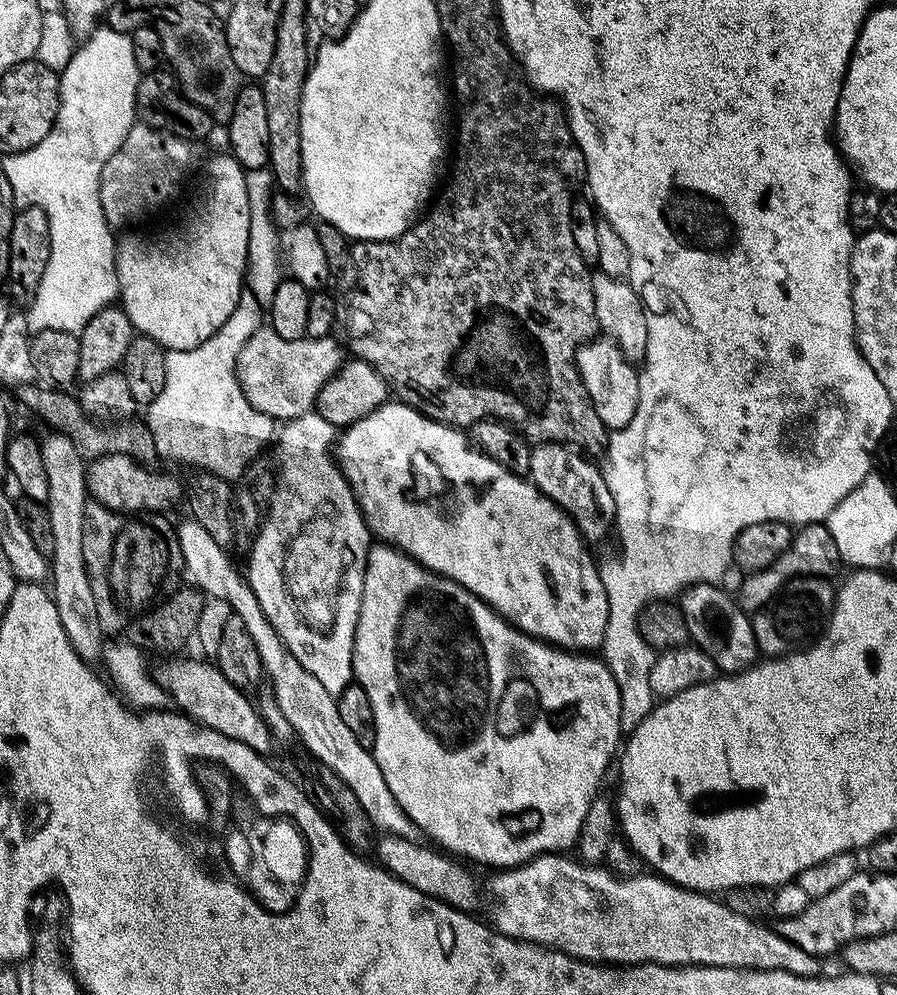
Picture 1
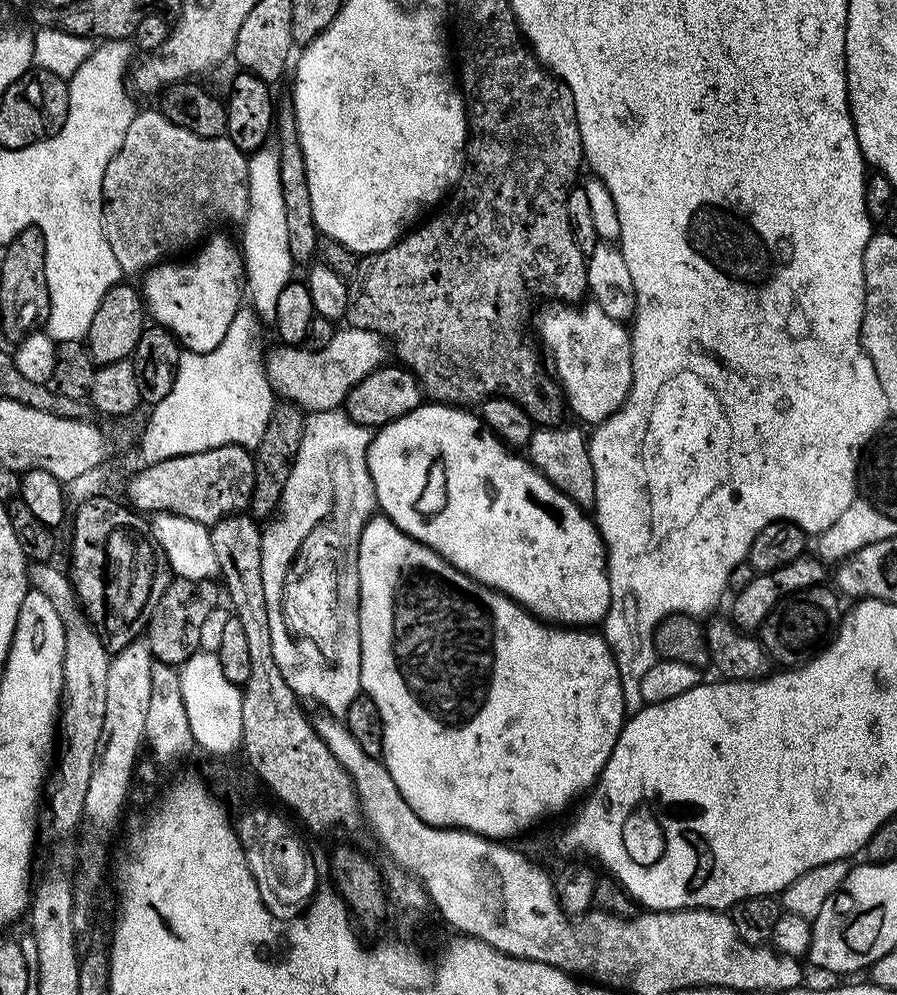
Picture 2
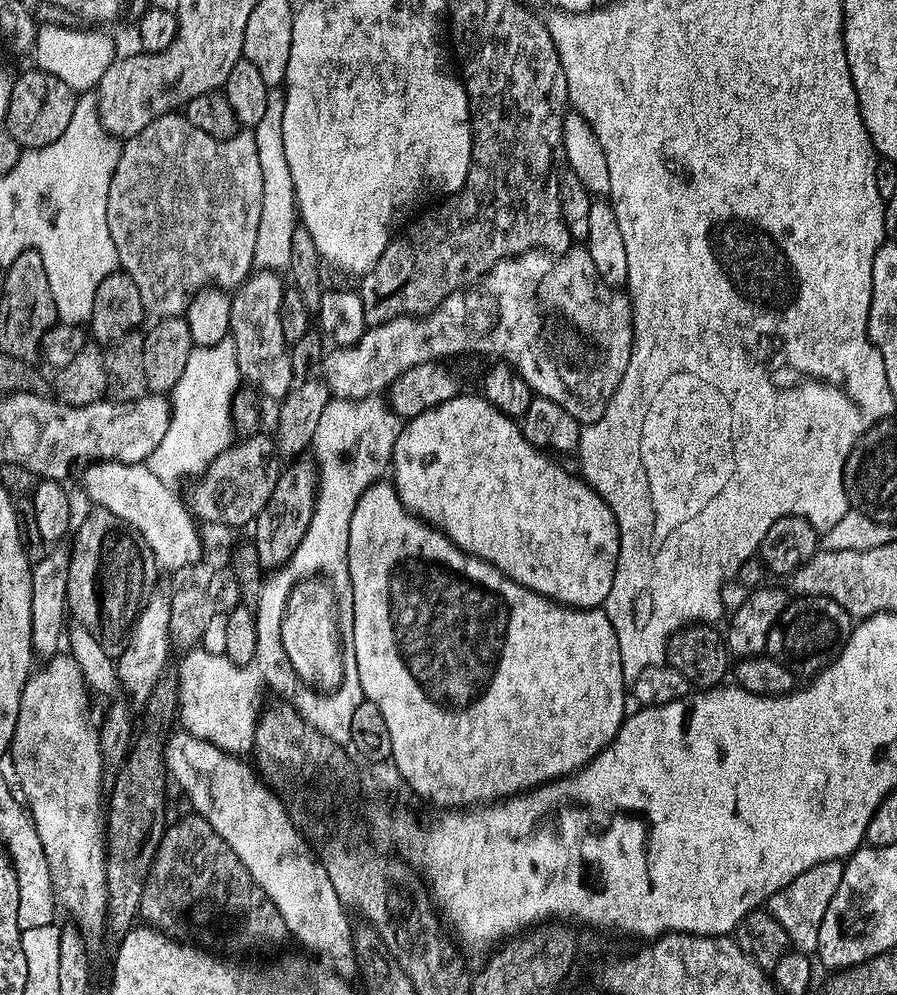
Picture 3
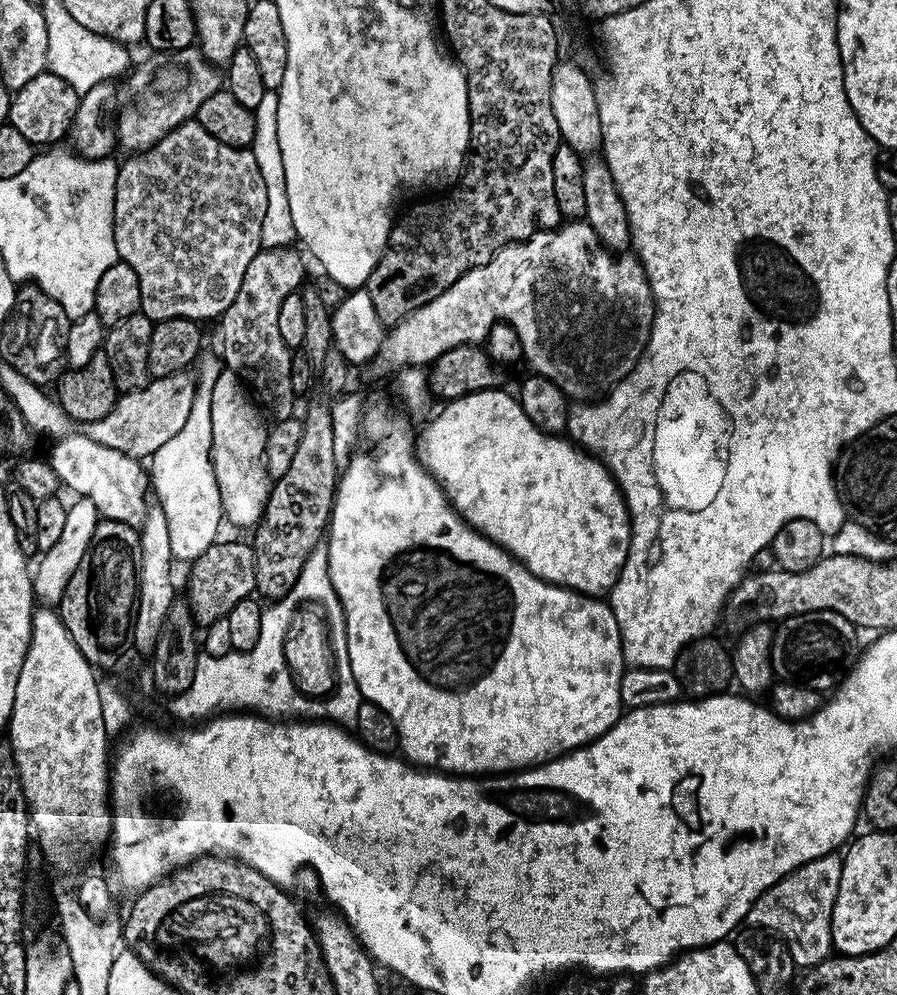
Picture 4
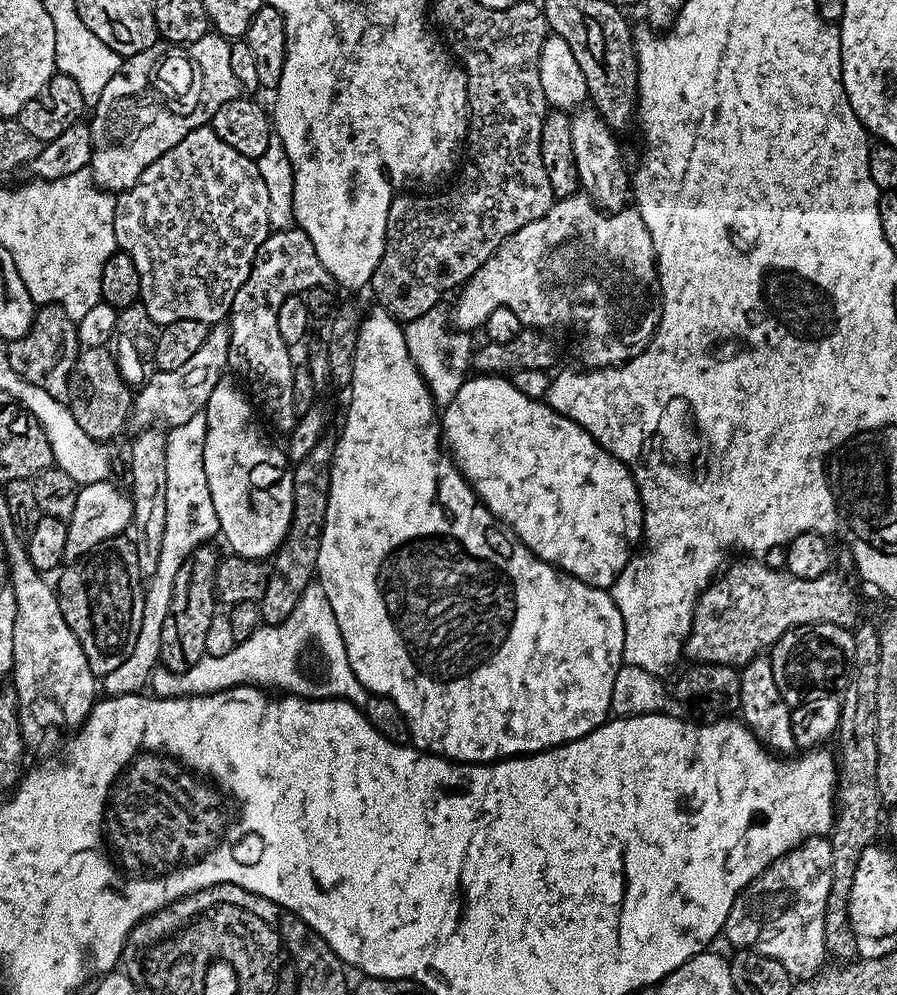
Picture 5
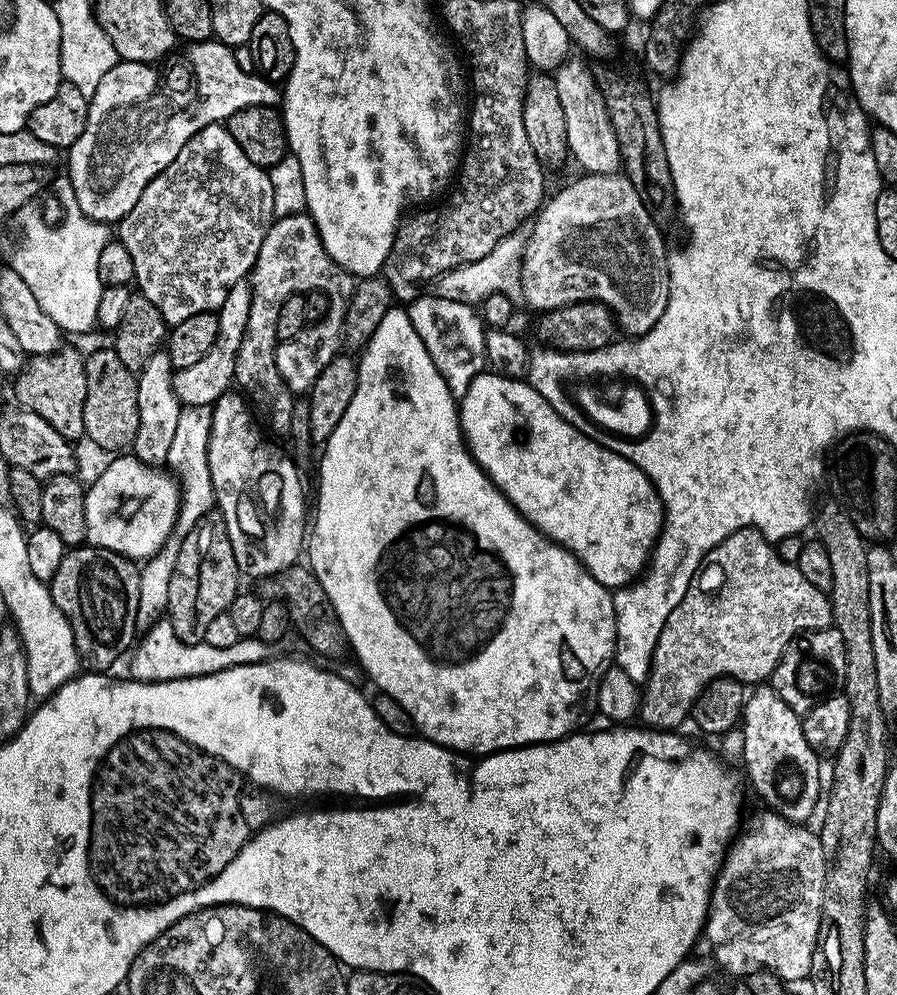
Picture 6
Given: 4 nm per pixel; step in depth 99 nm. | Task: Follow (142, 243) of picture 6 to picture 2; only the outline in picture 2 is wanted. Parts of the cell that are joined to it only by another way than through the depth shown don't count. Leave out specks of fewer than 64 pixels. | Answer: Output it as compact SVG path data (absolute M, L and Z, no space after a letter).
M159 110L137 111L118 154L110 158L110 166L102 174L104 237L110 242L110 250L114 250L114 258L118 258L121 273L128 278L139 277L149 268L184 254L179 252L186 251L191 244L199 245L215 224L223 220L243 221L247 214L247 164L246 153L238 150L227 135L202 138L170 122Z

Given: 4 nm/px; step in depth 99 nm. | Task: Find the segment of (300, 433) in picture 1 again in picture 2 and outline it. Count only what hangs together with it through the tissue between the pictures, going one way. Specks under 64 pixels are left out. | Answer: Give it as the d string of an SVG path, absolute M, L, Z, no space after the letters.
M341 409L309 413L304 420L300 446L298 446L297 454L292 461L290 478L286 478L286 486L280 491L278 511L271 521L273 524L269 528L265 527L262 532L262 586L266 586L266 610L270 610L270 642L274 642L274 662L278 662L278 670L282 670L282 678L286 678L286 682L296 691L297 696L305 701L317 700L324 707L321 709L327 715L337 718L344 717L350 702L354 702L354 698L361 695L362 692L360 687L360 587L358 586L358 578L348 578L348 586L344 590L344 600L346 600L344 602L346 604L344 606L344 620L342 620L342 634L344 634L342 650L344 652L340 656L340 664L336 670L328 668L328 664L322 660L322 656L310 644L306 644L306 642L290 644L290 638L288 638L288 634L282 626L282 618L280 618L280 614L284 614L284 602L278 602L278 594L282 594L280 580L282 580L286 562L294 552L294 546L300 544L300 540L310 530L310 526L320 516L324 516L330 506L336 506L336 500L342 502L342 498L346 496L346 504L354 512L352 522L356 522L356 524L358 524L358 520L365 524L366 521L372 519L377 511L376 487L368 469L368 450L371 437L371 429L355 424L348 414Z

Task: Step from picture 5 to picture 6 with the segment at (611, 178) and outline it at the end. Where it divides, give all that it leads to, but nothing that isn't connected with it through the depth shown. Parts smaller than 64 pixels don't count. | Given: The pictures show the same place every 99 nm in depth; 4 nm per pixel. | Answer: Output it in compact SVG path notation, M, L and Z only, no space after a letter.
M565 59L559 68L555 69L558 98L562 102L562 110L566 114L566 142L571 158L581 164L585 173L610 174L620 172L620 151L618 138L614 134L614 126L610 122L610 114L606 110L604 95L594 72L591 72L585 61Z

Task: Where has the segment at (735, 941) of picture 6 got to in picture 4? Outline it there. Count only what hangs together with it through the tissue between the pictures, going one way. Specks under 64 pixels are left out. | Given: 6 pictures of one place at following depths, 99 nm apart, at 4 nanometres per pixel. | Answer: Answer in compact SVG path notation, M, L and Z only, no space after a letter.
M836 854L814 858L783 876L750 906L747 923L780 937L788 945L797 969L813 968L833 955L832 911L838 898L838 882L842 882L843 865L843 859Z

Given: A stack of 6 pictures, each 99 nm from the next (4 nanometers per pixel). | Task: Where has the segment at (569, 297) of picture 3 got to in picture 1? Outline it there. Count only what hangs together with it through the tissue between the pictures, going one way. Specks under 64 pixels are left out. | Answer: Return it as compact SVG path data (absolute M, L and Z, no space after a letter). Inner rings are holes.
M263 326L251 334L236 368L242 389L254 409L266 414L275 422L285 422L313 411L318 392L333 374L340 369L342 355L335 335L322 338L287 340L270 326ZM607 338L587 341L579 349L575 361L582 382L590 394L590 400L594 402L594 410L598 410L598 418L602 418L604 427L609 430L625 428L638 410L640 373L634 367L633 361L624 357L615 340Z

